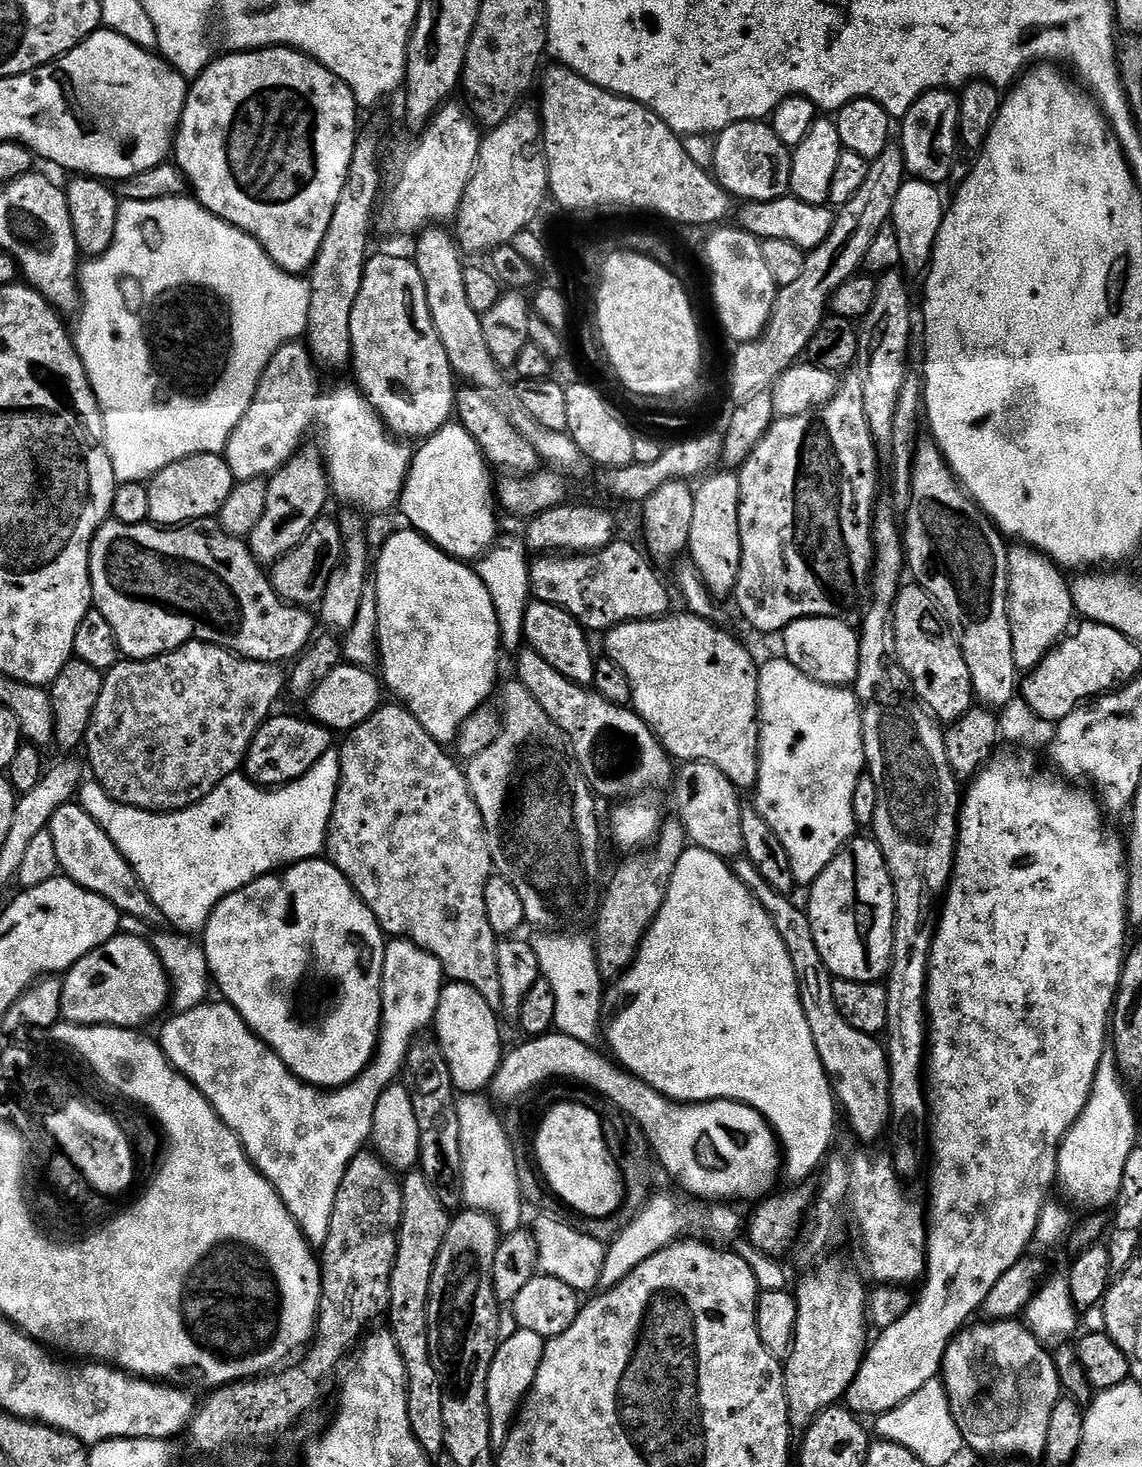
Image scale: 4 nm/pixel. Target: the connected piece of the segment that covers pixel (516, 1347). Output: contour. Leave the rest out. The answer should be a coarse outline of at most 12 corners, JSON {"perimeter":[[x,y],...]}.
{"perimeter":[[513,1331],[488,1375],[493,1449],[538,1374],[545,1337]]}

